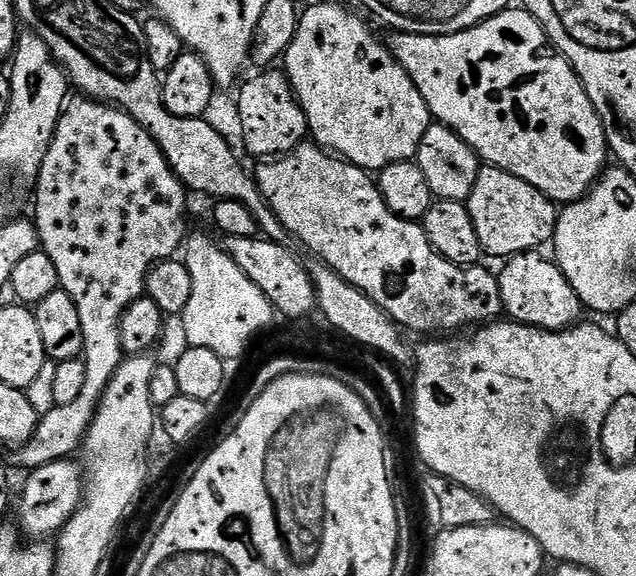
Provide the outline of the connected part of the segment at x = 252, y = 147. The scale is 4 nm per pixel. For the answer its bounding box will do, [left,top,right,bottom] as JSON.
[237,70,309,158]

